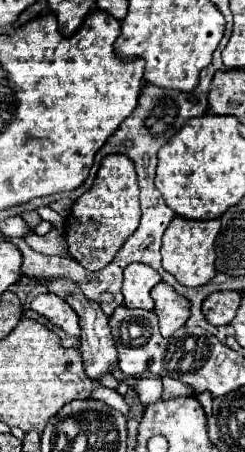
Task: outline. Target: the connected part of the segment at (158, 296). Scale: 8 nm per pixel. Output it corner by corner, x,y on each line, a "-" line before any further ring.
163,281
151,289
151,297
155,301
155,313
159,317
161,335
171,337
173,331
187,323
191,303

